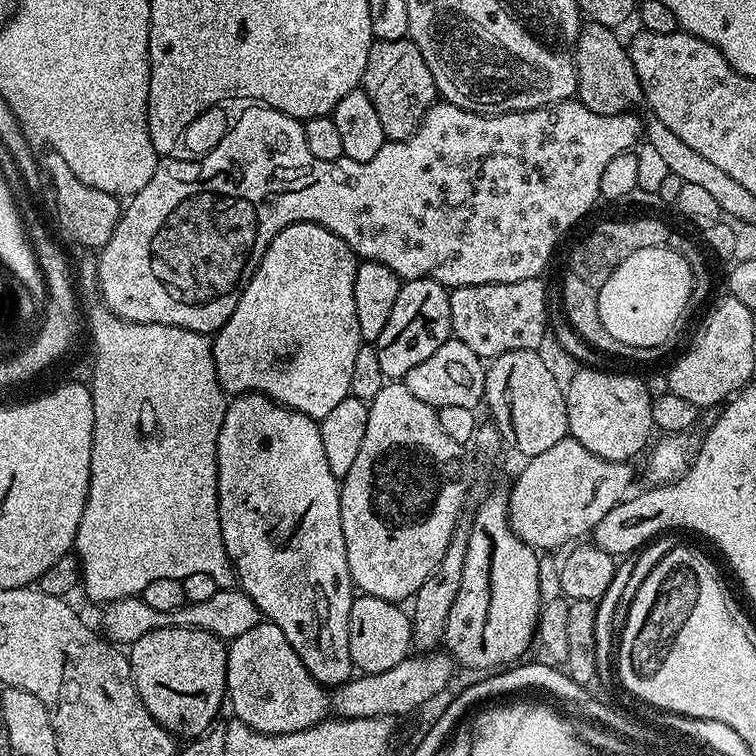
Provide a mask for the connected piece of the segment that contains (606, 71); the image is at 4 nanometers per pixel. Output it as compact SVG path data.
M585 23L580 29L580 38L576 41L576 91L581 104L594 110L594 114L613 116L623 112L636 112L645 107L642 82L638 82L638 74L628 57L625 41L616 37L613 29L601 24Z

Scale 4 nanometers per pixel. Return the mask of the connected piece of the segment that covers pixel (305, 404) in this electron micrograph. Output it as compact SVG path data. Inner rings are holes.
M314 222L286 226L266 246L258 270L250 278L238 306L217 330L212 340L218 383L228 394L261 392L264 396L298 410L317 422L326 418L342 398L350 395L350 378L362 343L358 330L358 310L354 310L356 253L330 230Z

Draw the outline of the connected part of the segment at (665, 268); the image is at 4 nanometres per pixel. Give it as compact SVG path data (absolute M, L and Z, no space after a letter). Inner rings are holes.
M647 248L630 254L630 258L606 278L596 294L596 309L610 338L618 338L618 342L626 342L626 346L649 348L669 343L680 315L690 308L691 299L692 272L686 258L669 248Z

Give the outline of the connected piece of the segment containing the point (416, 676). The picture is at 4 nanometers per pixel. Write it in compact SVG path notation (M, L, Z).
M261 622L233 639L227 645L226 666L227 703L232 704L231 715L246 722L254 730L267 736L294 734L329 719L333 708L337 717L345 720L387 716L396 718L407 712L415 713L428 698L433 698L457 672L458 665L447 651L435 650L427 654L410 654L398 666L378 674L360 674L346 683L329 689L319 684L306 670L302 658L294 654L294 646L286 642L286 634L271 622Z

